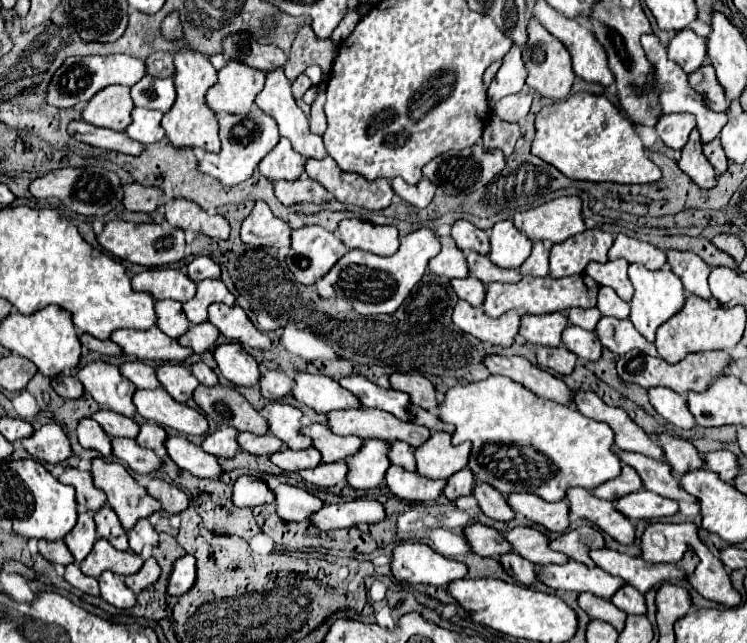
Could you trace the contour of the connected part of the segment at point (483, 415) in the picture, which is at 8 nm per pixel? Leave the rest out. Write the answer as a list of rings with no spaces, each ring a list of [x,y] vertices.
[[[490,375],[478,383],[452,387],[442,403],[440,419],[456,425],[452,443],[472,441],[468,469],[480,483],[496,487],[502,495],[534,493],[546,501],[562,501],[570,487],[592,491],[622,471],[612,451],[614,431],[606,423],[584,417],[576,407],[536,397],[508,377]]]

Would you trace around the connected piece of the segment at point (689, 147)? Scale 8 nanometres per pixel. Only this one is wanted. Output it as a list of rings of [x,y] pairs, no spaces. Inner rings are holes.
[[[696,127],[692,129],[692,135],[688,139],[688,143],[682,147],[682,155],[680,155],[680,161],[678,161],[678,167],[700,187],[704,189],[710,189],[714,187],[714,179],[716,179],[716,173],[710,165],[710,161],[704,157],[702,153],[702,141],[700,141],[700,133],[696,131]]]

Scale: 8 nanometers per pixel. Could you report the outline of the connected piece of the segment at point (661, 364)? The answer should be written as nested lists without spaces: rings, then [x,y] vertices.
[[[628,351],[626,355],[622,355],[616,363],[616,371],[618,371],[618,377],[626,383],[636,383],[644,389],[648,387],[668,387],[676,393],[686,393],[686,391],[704,391],[710,381],[724,373],[724,367],[730,363],[730,355],[724,353],[724,351],[704,351],[704,353],[688,353],[680,363],[666,363],[664,359],[660,357],[650,357],[650,355],[644,355],[640,351]]]

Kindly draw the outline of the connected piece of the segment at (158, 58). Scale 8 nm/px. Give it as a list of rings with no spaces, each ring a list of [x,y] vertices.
[[[170,51],[150,55],[146,59],[146,65],[148,65],[148,73],[154,77],[172,77],[174,75],[174,63],[172,63]]]

